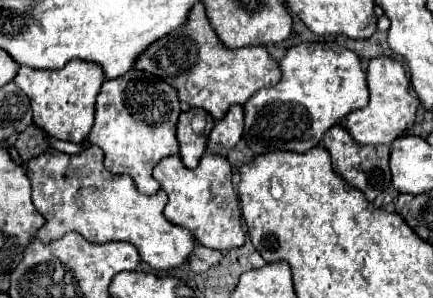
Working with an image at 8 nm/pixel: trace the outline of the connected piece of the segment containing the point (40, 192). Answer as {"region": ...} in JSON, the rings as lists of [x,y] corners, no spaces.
{"region":[[[92,145],[76,155],[48,149],[26,163],[26,175],[32,183],[32,201],[46,219],[38,229],[36,239],[50,243],[74,231],[90,243],[126,241],[138,249],[144,263],[158,271],[180,267],[194,249],[194,237],[164,217],[164,191],[150,197],[142,195],[136,191],[134,181],[128,175],[106,171],[102,161],[102,149]]]}

